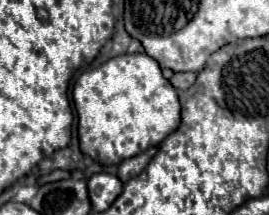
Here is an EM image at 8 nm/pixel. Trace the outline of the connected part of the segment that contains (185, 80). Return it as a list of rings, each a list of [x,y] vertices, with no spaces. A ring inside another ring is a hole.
[[[173,73],[173,77],[171,77],[171,85],[175,87],[175,89],[179,89],[179,91],[183,91],[183,89],[189,89],[193,83],[195,83],[195,73]]]

